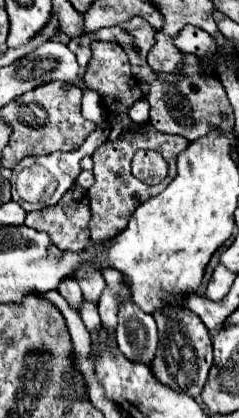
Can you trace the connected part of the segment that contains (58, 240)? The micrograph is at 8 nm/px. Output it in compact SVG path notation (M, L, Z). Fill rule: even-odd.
M72 186L64 198L38 212L28 212L24 224L34 230L48 232L60 250L82 252L90 240L90 200L88 192Z

